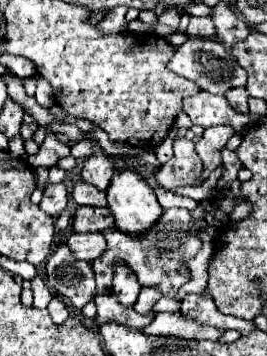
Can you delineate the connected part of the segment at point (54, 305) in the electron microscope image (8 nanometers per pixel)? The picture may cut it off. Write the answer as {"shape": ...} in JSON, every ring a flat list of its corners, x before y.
{"shape":[[53,298,49,302,47,310,49,310,49,314,51,314,51,318,53,318,55,324,63,324,69,318,69,310,67,310,67,306,59,298]]}

